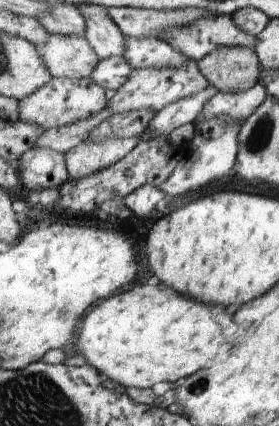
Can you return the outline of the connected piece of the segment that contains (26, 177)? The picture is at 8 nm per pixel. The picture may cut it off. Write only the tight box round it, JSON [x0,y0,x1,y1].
[16,147,71,192]

